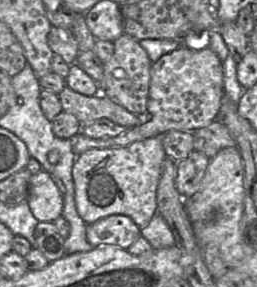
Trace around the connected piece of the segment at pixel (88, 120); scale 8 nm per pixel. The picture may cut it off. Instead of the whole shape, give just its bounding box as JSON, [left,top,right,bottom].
[59,86,152,128]

